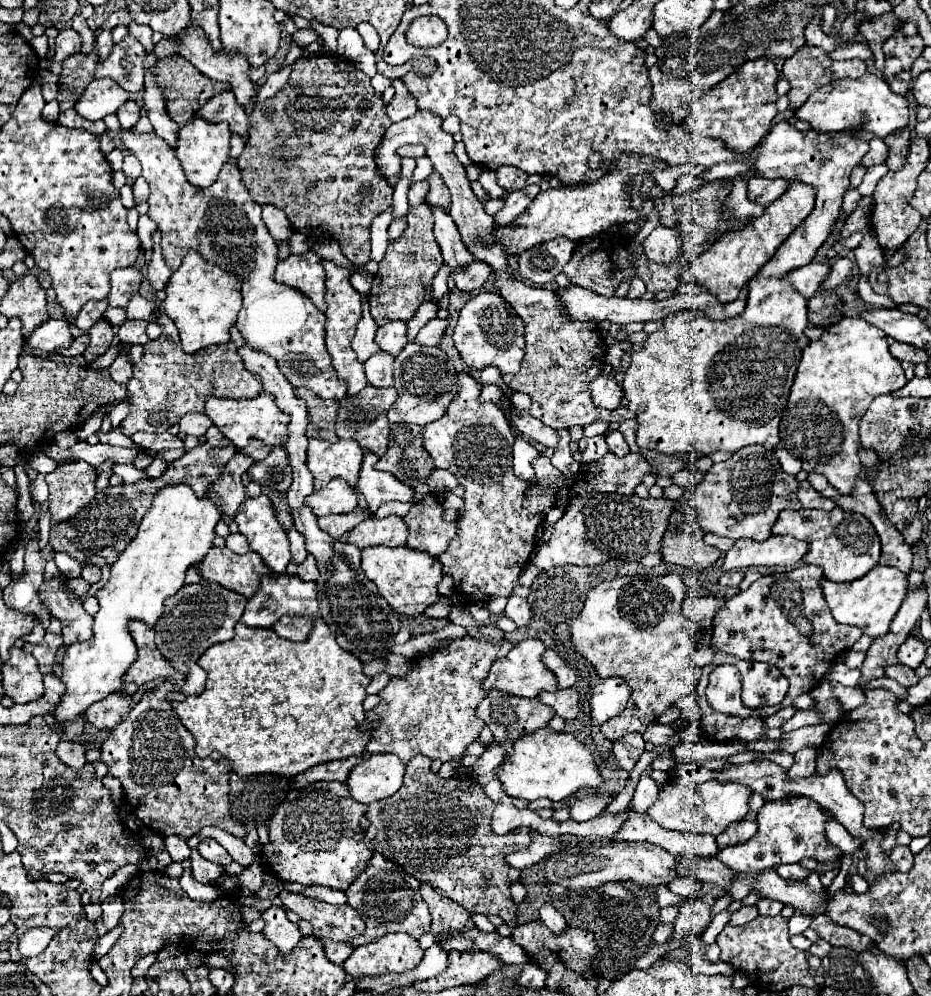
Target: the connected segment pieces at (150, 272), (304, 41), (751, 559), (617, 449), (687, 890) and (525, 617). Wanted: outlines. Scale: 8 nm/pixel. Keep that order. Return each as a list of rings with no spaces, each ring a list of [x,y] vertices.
[[[157,230],[153,234],[153,253],[150,263],[147,267],[147,280],[150,285],[157,291],[164,290],[172,271],[166,267],[162,251],[160,251],[161,234]]]
[[[298,29],[294,35],[292,35],[292,41],[298,45],[298,47],[306,47],[306,45],[310,45],[312,41],[316,41],[318,39],[318,35],[316,35],[316,31],[314,29]]]
[[[772,535],[764,543],[754,541],[736,541],[732,549],[724,555],[722,571],[748,569],[756,565],[796,565],[808,553],[808,543],[798,541],[788,535]]]
[[[612,431],[606,435],[606,443],[610,447],[610,451],[616,455],[616,457],[624,457],[630,453],[628,449],[628,443],[624,441],[624,435],[620,431]]]
[[[670,883],[668,885],[670,887],[670,891],[672,893],[676,893],[676,895],[680,895],[680,897],[688,897],[688,895],[694,895],[692,891],[698,891],[700,887],[702,887],[702,883]]]
[[[514,595],[514,597],[508,599],[508,605],[506,605],[504,615],[506,615],[508,619],[512,619],[518,627],[524,627],[524,625],[528,625],[528,621],[530,621],[530,605],[528,605],[526,599]]]

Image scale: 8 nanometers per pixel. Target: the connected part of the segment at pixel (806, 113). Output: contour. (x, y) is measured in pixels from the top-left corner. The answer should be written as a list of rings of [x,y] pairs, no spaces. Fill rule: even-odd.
[[[864,73],[858,79],[840,79],[832,81],[830,85],[820,87],[816,93],[808,97],[808,101],[796,111],[800,121],[806,121],[812,131],[816,133],[830,133],[830,131],[846,131],[864,127],[870,129],[876,137],[886,137],[908,125],[908,101],[902,95],[892,93],[886,81],[876,73]]]

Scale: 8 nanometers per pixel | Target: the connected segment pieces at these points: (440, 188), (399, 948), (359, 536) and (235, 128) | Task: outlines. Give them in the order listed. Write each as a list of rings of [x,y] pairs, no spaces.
[[[430,173],[428,177],[428,183],[430,183],[430,191],[426,195],[426,203],[430,207],[438,207],[438,209],[446,209],[450,211],[450,191],[446,189],[444,181],[438,177],[438,173]]]
[[[388,933],[378,941],[356,947],[344,961],[344,969],[352,977],[404,973],[414,969],[424,957],[418,939],[406,933]]]
[[[370,517],[350,531],[346,543],[356,545],[358,549],[374,545],[400,547],[406,543],[406,523],[402,517],[384,517],[384,519]]]
[[[224,91],[214,95],[206,105],[198,109],[198,117],[210,123],[228,123],[230,131],[246,137],[248,135],[248,115],[246,111],[236,103],[236,97],[232,91]]]

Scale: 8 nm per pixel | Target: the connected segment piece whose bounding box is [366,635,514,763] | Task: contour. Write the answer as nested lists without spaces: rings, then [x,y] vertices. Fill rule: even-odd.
[[[466,635],[418,659],[408,677],[392,677],[378,693],[382,699],[380,705],[368,711],[366,719],[380,721],[380,725],[370,729],[372,739],[366,751],[392,753],[402,763],[410,763],[414,755],[442,761],[460,759],[466,747],[478,739],[484,725],[484,721],[476,717],[476,709],[486,697],[480,689],[480,681],[488,675],[492,663],[504,657],[512,647],[514,643],[508,639],[502,645],[492,645]]]

